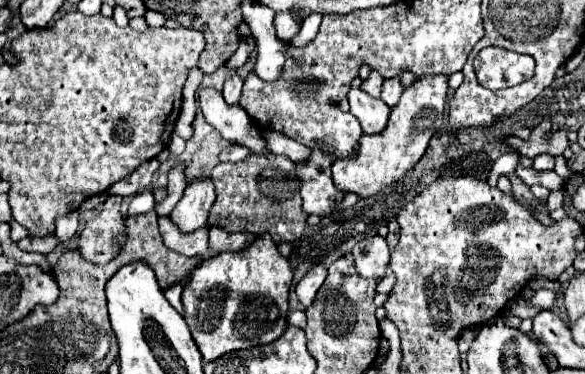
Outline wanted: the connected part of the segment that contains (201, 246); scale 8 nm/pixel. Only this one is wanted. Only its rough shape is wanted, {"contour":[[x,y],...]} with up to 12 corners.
{"contour":[[159,217],[163,242],[183,256],[209,256],[207,228],[179,232]]}

